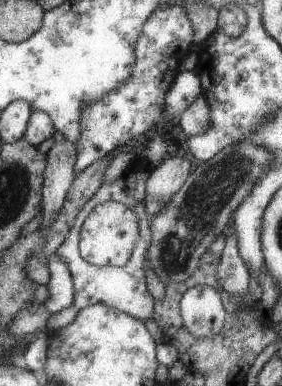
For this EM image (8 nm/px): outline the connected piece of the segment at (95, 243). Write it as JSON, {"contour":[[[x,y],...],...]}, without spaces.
{"contour":[[[114,200],[98,203],[82,221],[77,247],[80,256],[91,265],[121,267],[130,258],[139,237],[137,216],[131,208]]]}

